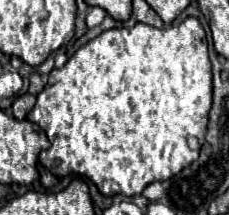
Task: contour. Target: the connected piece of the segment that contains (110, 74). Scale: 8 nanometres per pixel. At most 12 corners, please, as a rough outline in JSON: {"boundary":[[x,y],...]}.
{"boundary":[[200,20],[112,28],[50,72],[40,164],[140,196],[198,158]]}

